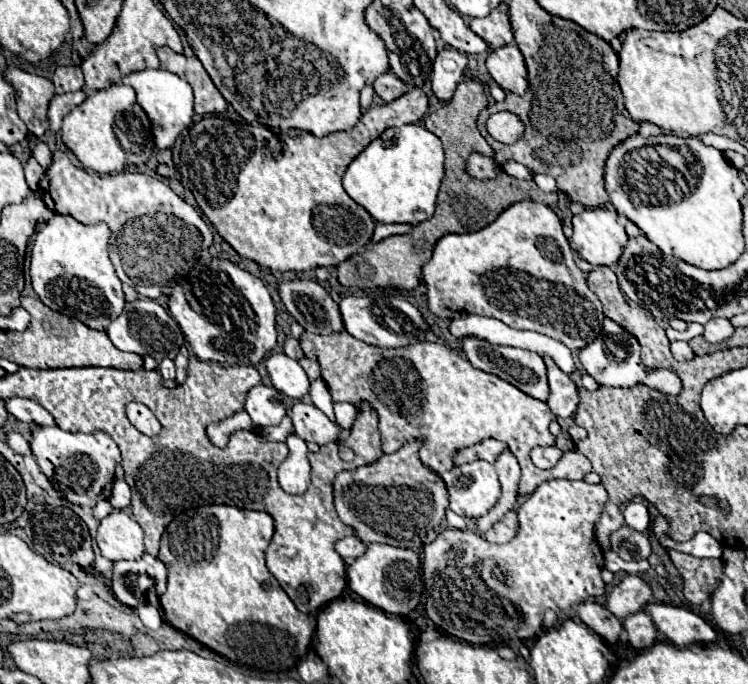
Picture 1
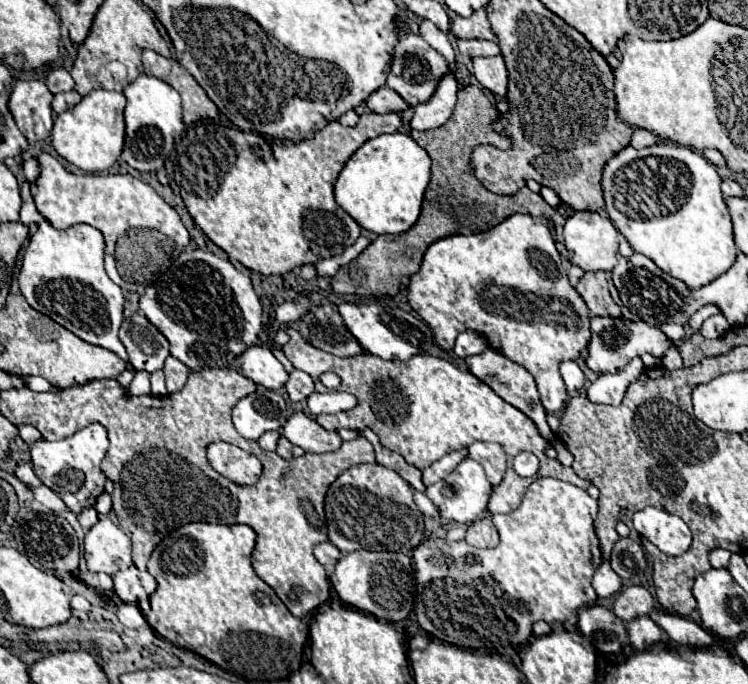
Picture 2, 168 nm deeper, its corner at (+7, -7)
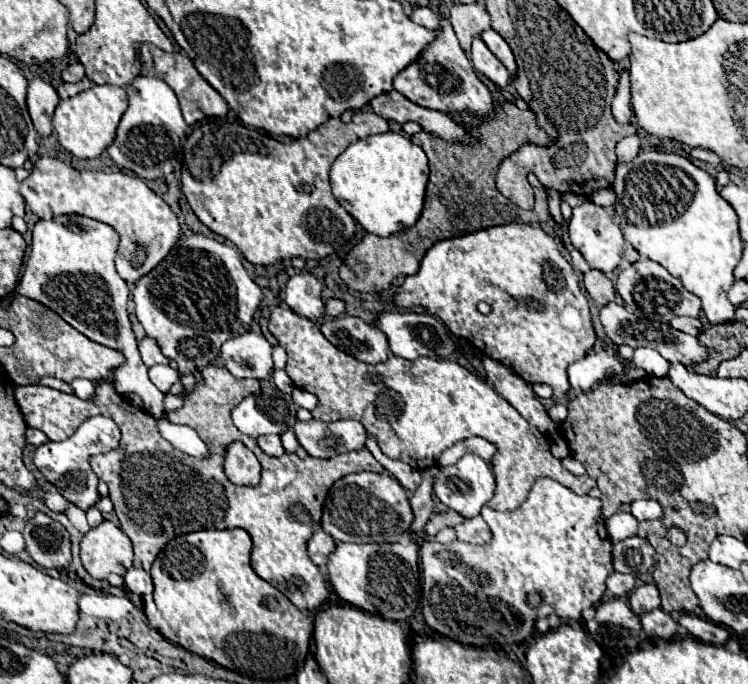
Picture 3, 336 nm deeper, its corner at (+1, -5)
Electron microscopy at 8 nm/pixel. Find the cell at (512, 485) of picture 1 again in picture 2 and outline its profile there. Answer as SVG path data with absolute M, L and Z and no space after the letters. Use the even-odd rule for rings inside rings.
M477 441L477 443L469 445L467 449L469 449L469 457L483 465L483 469L485 469L487 479L491 481L491 485L497 487L503 481L505 471L507 471L507 459L505 459L503 447L497 445L497 443Z

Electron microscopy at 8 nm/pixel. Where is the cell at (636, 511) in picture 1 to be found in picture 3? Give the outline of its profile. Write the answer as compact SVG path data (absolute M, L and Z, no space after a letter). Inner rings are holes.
M615 513L613 517L609 517L605 521L605 525L607 525L607 533L609 533L611 541L617 543L617 541L623 541L627 537L637 535L639 521L631 513Z

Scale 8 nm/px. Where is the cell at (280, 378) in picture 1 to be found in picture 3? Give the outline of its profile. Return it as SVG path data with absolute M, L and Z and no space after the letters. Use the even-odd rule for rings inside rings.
M245 331L221 345L219 357L233 377L265 379L273 373L273 347L261 333Z

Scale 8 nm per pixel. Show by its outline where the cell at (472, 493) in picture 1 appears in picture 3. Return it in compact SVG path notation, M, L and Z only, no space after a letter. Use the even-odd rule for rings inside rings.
M463 455L455 465L441 469L439 477L433 483L433 491L447 507L459 511L463 517L475 517L475 515L479 515L481 507L493 497L495 477L491 473L489 463L485 463L481 457Z

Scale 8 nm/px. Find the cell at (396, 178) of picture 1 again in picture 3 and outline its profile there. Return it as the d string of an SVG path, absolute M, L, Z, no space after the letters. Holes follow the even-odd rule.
M381 133L351 143L331 167L331 189L347 213L369 233L387 237L417 223L429 177L427 155L407 135Z

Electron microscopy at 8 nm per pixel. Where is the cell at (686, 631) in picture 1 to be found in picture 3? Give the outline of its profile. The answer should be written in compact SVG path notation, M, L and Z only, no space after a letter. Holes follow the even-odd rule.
M683 613L679 619L679 625L683 625L695 639L703 643L713 643L713 645L723 645L731 635L727 627L717 625L709 619L701 619L693 613Z

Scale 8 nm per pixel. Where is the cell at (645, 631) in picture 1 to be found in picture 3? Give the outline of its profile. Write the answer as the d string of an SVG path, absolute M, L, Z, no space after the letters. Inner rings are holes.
M653 609L653 611L643 613L641 623L649 637L661 637L661 639L671 639L679 629L679 625L673 621L673 617L669 613L665 613L663 609Z

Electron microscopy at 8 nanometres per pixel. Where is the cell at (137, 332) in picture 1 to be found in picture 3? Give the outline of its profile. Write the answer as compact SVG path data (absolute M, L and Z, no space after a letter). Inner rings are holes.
M145 337L141 343L139 343L139 353L141 353L141 359L147 367L153 367L157 363L163 363L163 365L169 365L169 359L163 357L159 345L155 345L155 341L151 341L149 337Z

